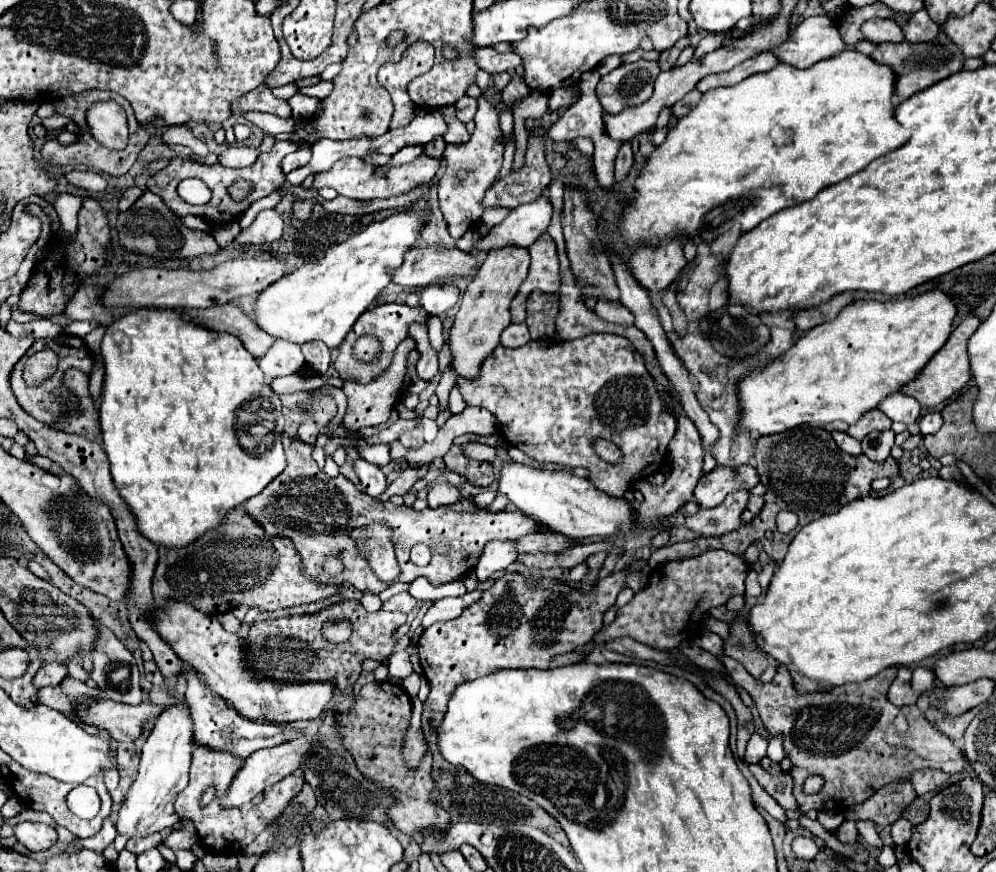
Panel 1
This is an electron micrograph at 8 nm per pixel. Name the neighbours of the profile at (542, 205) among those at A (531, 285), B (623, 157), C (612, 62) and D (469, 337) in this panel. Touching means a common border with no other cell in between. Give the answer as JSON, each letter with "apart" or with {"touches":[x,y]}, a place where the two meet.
{"A":{"touches":[537,239]},"B":"apart","C":"apart","D":{"touches":[509,245]}}

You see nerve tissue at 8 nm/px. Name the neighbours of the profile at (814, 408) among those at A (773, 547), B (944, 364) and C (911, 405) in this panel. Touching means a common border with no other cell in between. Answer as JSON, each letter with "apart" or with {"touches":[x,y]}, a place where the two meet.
{"A":{"touches":[789,429]},"B":{"touches":[930,360]},"C":{"touches":[887,396]}}

